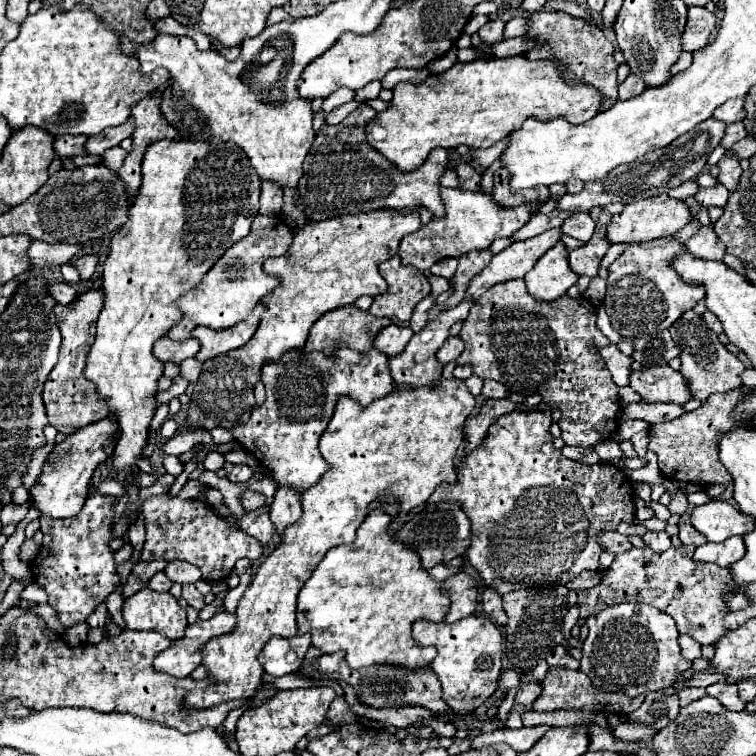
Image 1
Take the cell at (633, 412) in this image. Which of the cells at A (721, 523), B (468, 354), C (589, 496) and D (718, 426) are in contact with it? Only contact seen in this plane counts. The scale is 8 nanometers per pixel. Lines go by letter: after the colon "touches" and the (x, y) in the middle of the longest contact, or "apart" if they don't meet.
A: apart
B: touches (617, 413)
C: apart
D: touches (668, 421)

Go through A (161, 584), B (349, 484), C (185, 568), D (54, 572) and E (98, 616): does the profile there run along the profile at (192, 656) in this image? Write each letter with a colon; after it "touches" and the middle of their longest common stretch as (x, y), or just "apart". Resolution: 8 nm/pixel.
A: apart
B: touches (216, 636)
C: apart
D: apart
E: apart

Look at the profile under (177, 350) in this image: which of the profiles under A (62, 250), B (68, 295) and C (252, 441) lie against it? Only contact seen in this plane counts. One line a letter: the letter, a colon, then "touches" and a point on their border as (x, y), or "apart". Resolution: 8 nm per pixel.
A: apart
B: apart
C: apart

